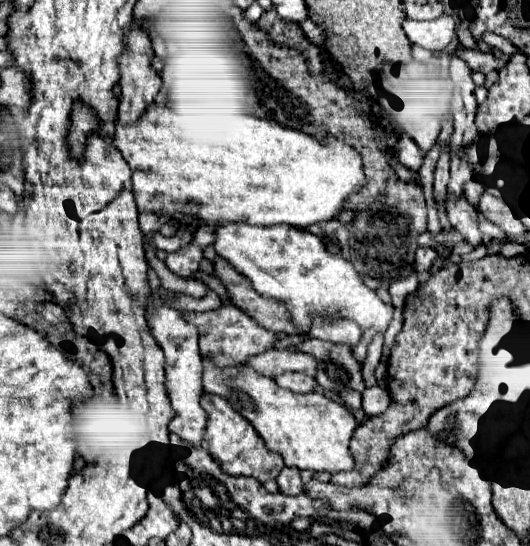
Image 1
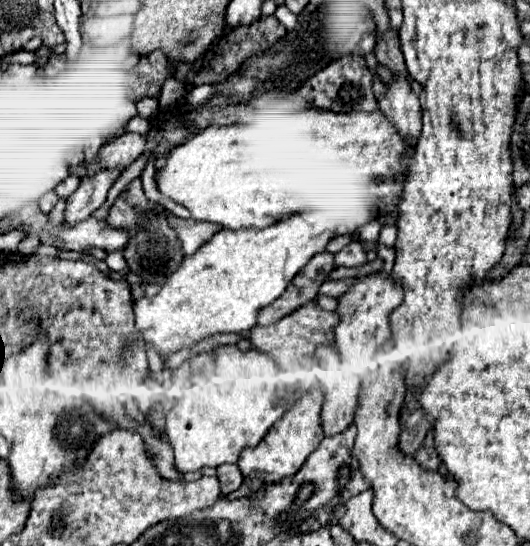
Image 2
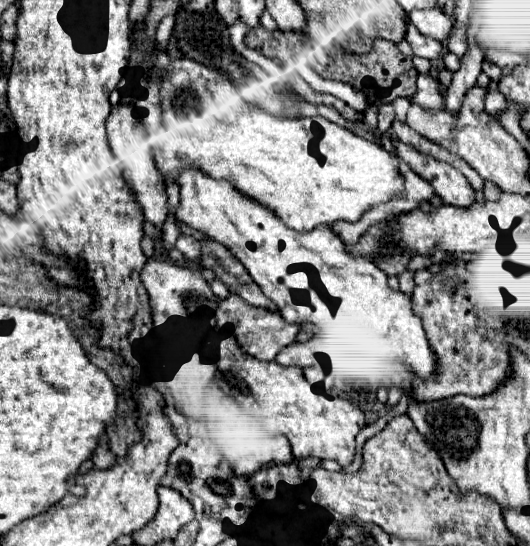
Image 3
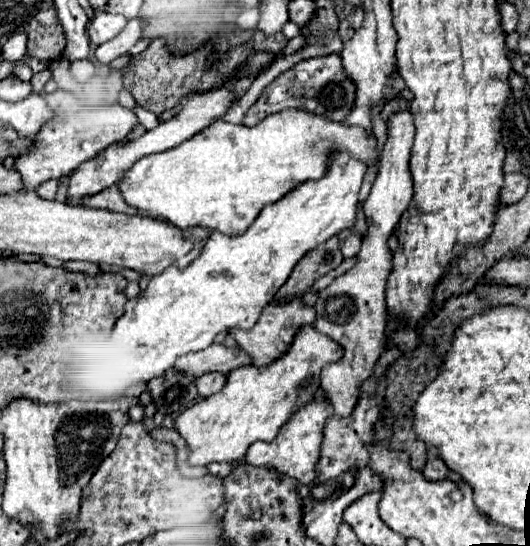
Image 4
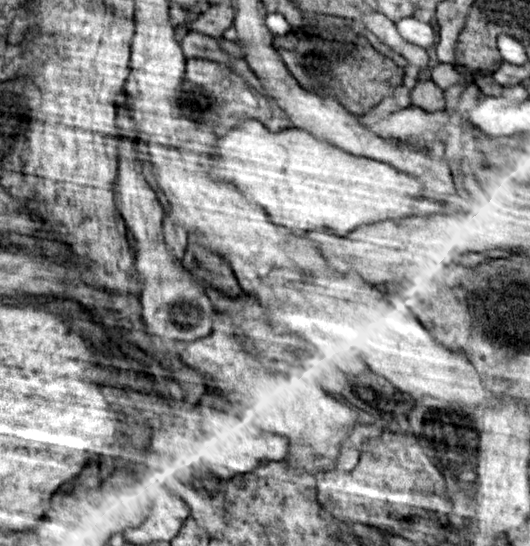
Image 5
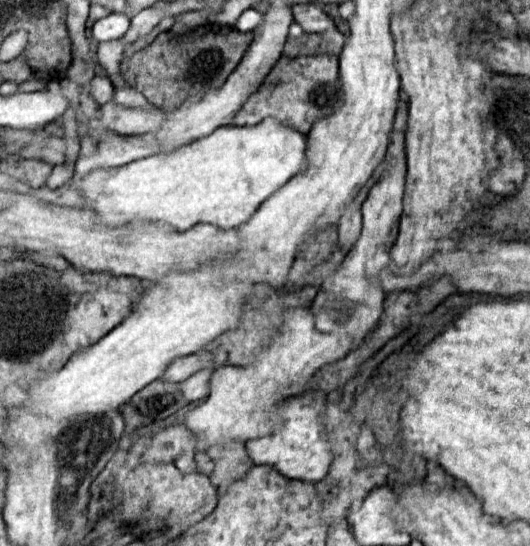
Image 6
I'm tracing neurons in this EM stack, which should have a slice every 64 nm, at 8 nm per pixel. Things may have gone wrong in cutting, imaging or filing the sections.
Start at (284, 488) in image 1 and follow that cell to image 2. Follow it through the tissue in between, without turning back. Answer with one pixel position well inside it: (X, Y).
(229, 477)

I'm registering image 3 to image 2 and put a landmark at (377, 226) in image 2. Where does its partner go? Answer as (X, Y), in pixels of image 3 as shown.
(166, 222)

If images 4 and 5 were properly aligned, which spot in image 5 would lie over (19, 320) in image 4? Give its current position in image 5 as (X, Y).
(515, 316)

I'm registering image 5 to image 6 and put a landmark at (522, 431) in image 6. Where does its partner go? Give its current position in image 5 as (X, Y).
(2, 435)

